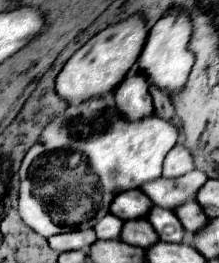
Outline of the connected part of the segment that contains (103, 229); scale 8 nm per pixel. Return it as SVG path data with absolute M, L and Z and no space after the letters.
M106 215L104 219L100 219L94 227L98 239L102 241L108 241L108 239L120 239L120 229L122 229L122 221L114 215Z

